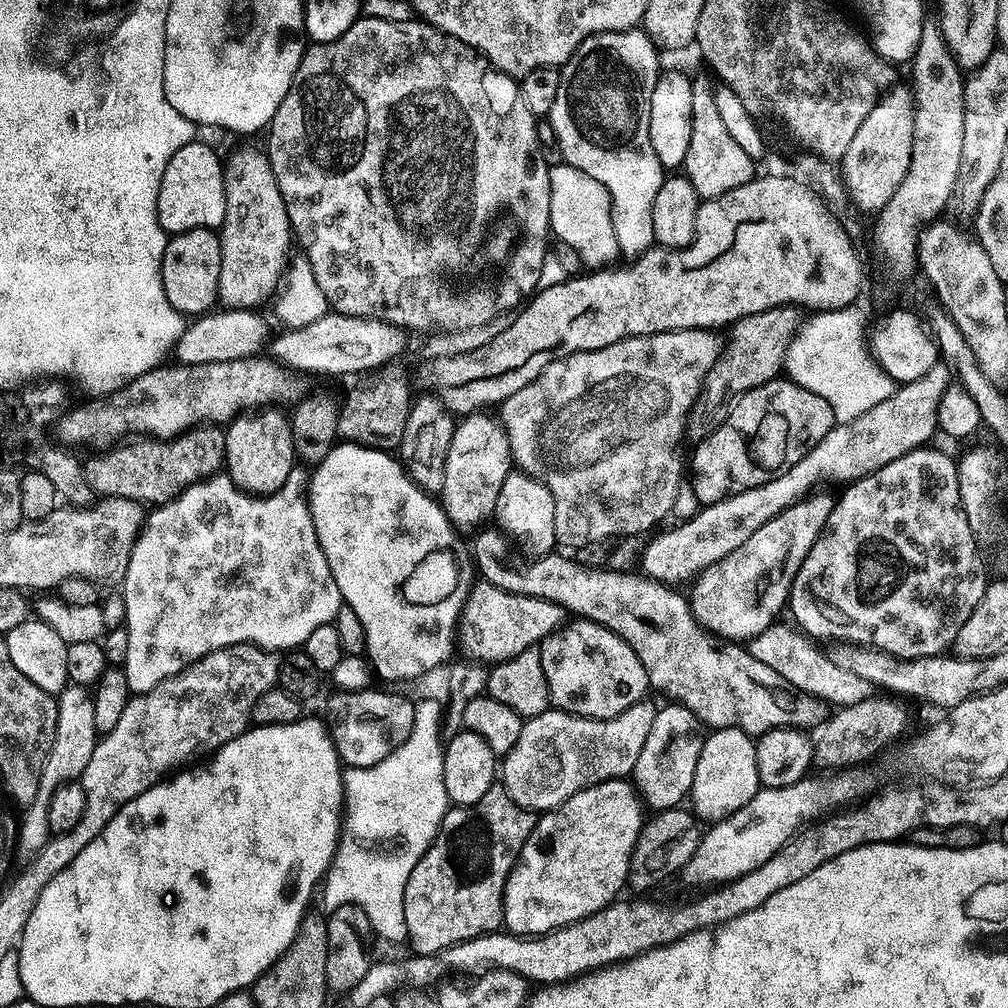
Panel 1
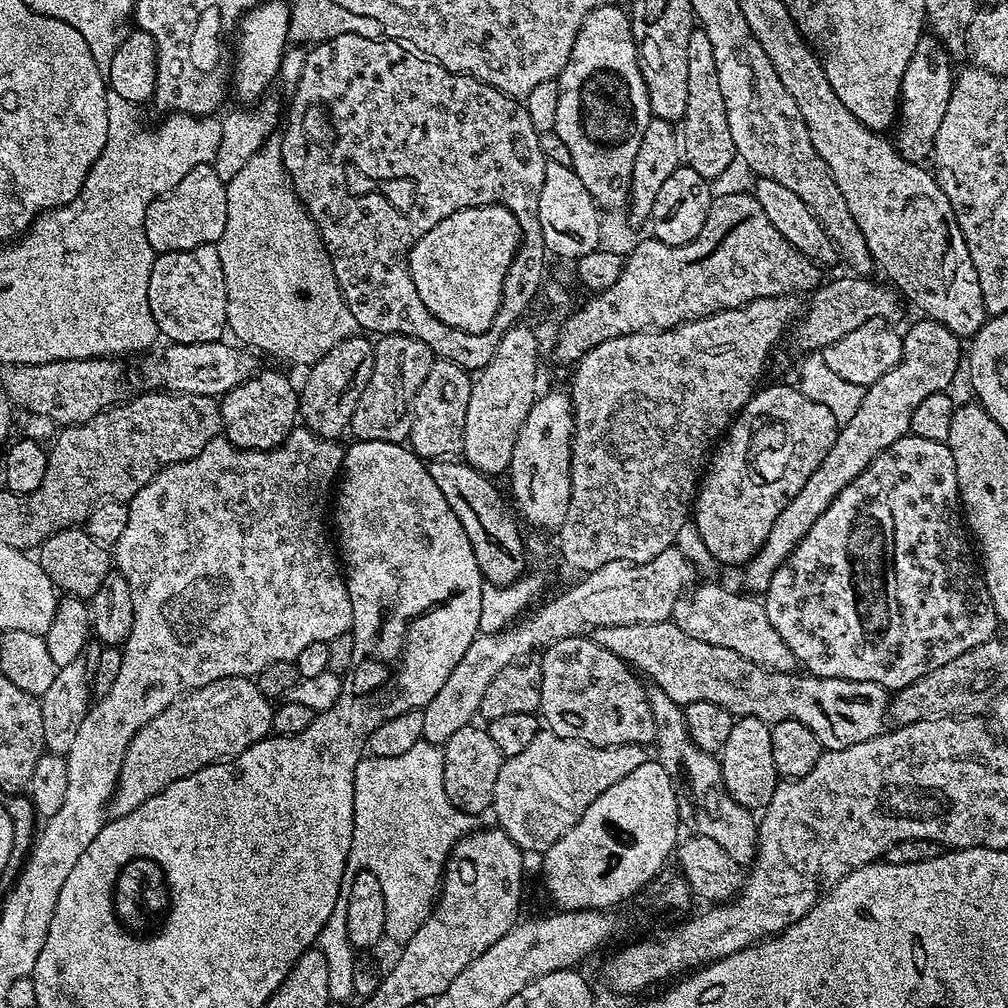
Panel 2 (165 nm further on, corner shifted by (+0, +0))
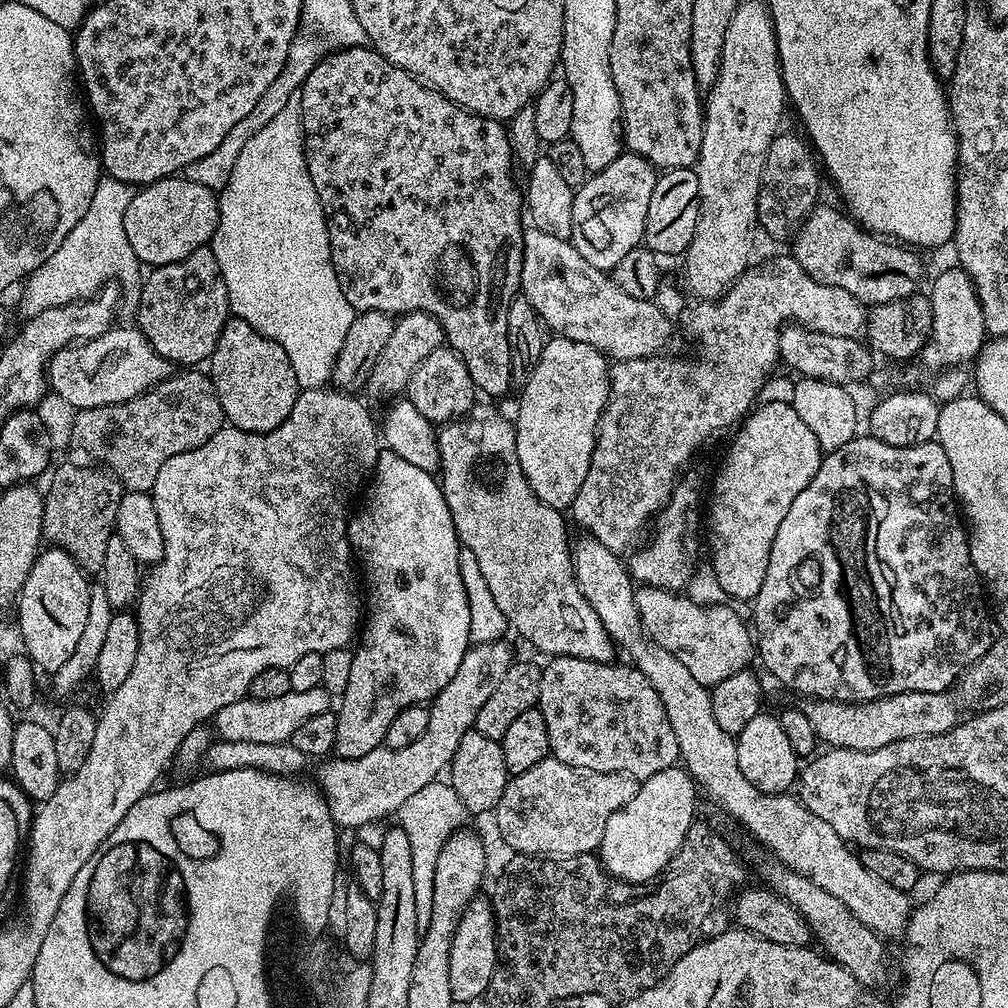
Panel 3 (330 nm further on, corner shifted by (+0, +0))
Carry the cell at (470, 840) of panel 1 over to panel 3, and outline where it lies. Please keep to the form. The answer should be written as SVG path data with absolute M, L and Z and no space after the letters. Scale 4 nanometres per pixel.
M473 898L460 914L460 921L452 932L452 941L448 943L448 970L450 972L450 994L457 1005L468 1004L485 995L492 981L494 970L498 966L496 954L496 914L492 910L491 899Z

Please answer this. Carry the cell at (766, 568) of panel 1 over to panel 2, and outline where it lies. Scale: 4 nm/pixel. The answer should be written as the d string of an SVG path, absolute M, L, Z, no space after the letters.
M920 318L917 324L909 326L908 332L903 333L903 338L902 358L898 366L894 366L894 370L886 370L886 374L882 374L878 382L865 387L862 406L858 406L854 418L839 425L834 446L830 446L818 470L814 470L814 474L806 478L806 486L802 486L802 490L794 494L786 510L778 514L774 526L770 526L768 541L756 551L754 558L743 569L744 584L748 587L745 589L749 593L767 592L770 578L774 578L778 566L782 566L782 562L790 558L800 539L822 516L826 506L830 506L830 502L834 502L834 498L838 498L838 494L842 494L842 490L846 490L846 486L850 486L850 482L854 482L854 478L858 478L858 474L862 474L862 470L866 470L866 466L870 466L870 462L874 462L874 458L878 458L882 450L898 442L898 438L909 435L914 410L918 405L930 398L930 394L948 392L951 389L956 371L959 368L961 371L962 368L961 337L954 335L936 320Z

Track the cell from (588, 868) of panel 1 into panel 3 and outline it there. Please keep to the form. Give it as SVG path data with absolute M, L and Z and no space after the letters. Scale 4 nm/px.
M673 766L643 781L640 789L606 822L598 855L605 872L631 884L647 884L663 872L697 819L698 785L683 767Z

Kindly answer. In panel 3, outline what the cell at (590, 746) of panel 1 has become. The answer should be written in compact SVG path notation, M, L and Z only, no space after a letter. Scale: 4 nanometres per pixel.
M545 758L509 779L494 810L496 828L516 854L559 858L595 853L610 814L630 802L640 785L641 781L624 772L591 772Z

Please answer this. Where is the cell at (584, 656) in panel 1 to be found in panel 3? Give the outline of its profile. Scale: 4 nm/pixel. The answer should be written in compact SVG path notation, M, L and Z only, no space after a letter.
M554 656L542 668L542 686L540 687L539 710L542 718L546 718L546 734L551 755L557 760L566 762L572 768L585 768L591 772L624 772L641 782L648 780L654 774L673 767L680 760L680 747L678 738L668 721L666 710L650 682L643 676L639 668L629 666L627 663L605 662L603 660L587 660L581 656Z

